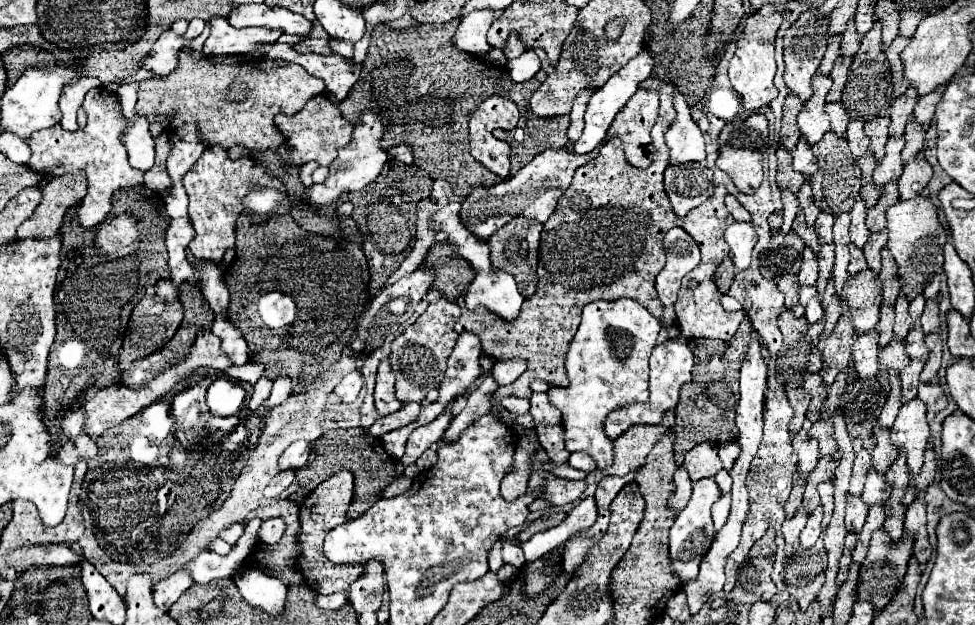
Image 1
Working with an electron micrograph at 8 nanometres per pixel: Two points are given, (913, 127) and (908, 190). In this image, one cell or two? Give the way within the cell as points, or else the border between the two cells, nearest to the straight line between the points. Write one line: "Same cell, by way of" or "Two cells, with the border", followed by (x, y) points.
Two cells, with the border (904, 162), (914, 159), (916, 157), (916, 154), (922, 152)

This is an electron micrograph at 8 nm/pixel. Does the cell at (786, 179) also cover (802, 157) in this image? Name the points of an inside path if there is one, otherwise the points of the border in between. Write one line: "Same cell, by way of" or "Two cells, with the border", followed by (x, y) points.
Two cells, with the border (792, 152), (793, 169), (795, 169), (796, 172), (799, 172), (800, 174), (806, 176)

